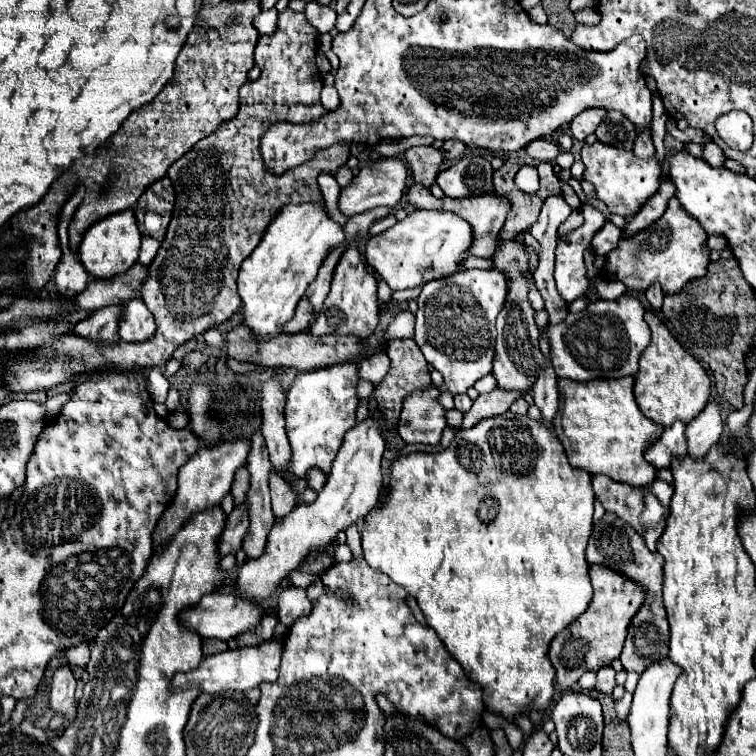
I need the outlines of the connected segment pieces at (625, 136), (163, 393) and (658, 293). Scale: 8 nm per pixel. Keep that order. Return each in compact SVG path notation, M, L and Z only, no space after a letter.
M611 110L607 112L607 116L601 120L601 124L597 126L597 140L611 144L611 146L621 146L625 150L633 148L633 138L635 138L635 126L631 124L631 120L617 112Z
M153 368L149 372L149 394L153 396L155 402L165 402L169 390L167 378L161 374L161 368Z
M657 282L651 284L651 286L645 290L645 296L647 296L647 300L651 302L651 306L653 306L655 310L661 308L661 304L663 304L663 290L661 290L661 286L659 286Z

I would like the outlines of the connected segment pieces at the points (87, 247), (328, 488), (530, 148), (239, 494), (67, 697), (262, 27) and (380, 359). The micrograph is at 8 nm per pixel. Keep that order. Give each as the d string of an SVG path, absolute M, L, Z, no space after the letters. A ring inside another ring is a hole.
M123 210L123 212L101 218L97 224L91 224L83 234L77 254L89 274L93 274L95 278L109 278L109 274L121 274L129 270L133 262L137 262L139 240L141 240L141 232L137 228L135 212Z
M377 412L369 414L363 422L353 426L341 444L341 450L333 462L333 470L327 476L327 484L319 492L313 504L299 504L289 512L281 522L275 522L273 530L269 532L267 550L261 558L247 560L237 578L237 588L241 596L249 600L265 600L279 582L295 570L301 560L317 546L333 542L337 532L345 530L351 524L357 524L377 502L381 494L381 484L385 482L381 470L381 458L385 452L385 430L381 430L381 418Z
M543 138L529 142L525 146L525 150L535 162L553 162L561 154L561 150L555 142L549 142L549 140L543 140Z
M245 466L241 470L237 470L237 478L235 478L235 484L231 490L231 494L235 496L235 504L241 504L245 500L247 490L249 490L249 480L251 480L251 474Z
M63 664L55 670L49 704L55 712L65 714L71 720L75 718L75 676L73 676L69 664ZM59 700L65 704L59 704Z
M275 8L263 10L263 12L255 18L253 26L257 28L259 34L273 34L273 32L277 30L277 18L279 18L279 12L277 12Z
M379 344L375 354L359 364L359 376L377 386L385 378L387 372L389 372L389 356L387 356L383 344Z

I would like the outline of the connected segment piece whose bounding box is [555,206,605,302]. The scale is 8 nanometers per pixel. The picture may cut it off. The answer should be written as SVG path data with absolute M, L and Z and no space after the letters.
M585 206L585 224L557 240L555 282L559 294L567 302L585 296L589 290L589 278L583 254L591 246L593 236L603 228L603 224L605 216L597 208Z

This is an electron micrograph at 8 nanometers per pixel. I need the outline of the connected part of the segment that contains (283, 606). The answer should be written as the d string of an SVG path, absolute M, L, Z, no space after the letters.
M287 586L281 594L279 594L279 622L285 624L287 628L293 626L293 622L297 622L299 618L305 618L311 612L311 602L305 594L303 588L297 586Z

